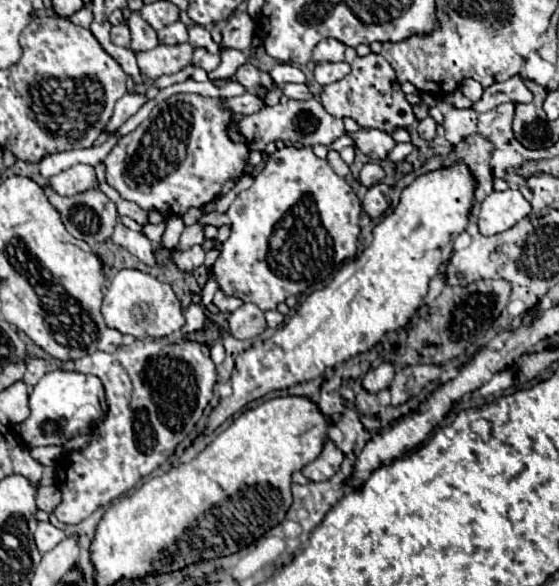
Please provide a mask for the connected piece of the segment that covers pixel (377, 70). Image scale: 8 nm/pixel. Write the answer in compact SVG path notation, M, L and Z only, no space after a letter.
M375 53L357 57L347 77L323 87L321 103L329 115L337 119L351 117L363 129L379 129L385 133L393 133L399 127L409 127L411 123L415 123L413 107L405 99L401 85L395 79L393 67L383 59L383 55L375 55Z

